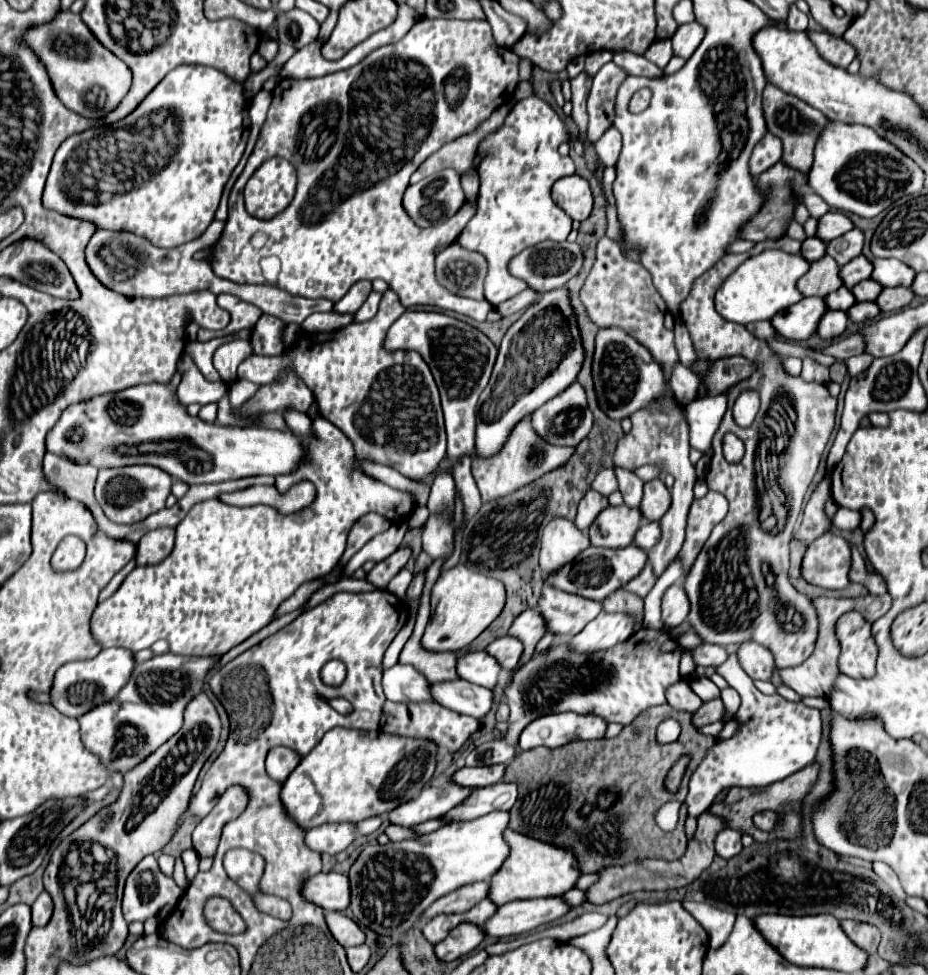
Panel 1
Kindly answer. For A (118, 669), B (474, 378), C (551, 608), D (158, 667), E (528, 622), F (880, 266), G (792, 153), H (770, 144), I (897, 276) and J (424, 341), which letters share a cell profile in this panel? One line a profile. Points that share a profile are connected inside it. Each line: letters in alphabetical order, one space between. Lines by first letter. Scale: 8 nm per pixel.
A
B J
C
D
E
F I
G
H

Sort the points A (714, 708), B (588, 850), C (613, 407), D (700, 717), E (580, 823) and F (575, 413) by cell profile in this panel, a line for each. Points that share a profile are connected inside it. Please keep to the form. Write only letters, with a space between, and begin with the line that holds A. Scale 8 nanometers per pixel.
A D
B E
C
F

